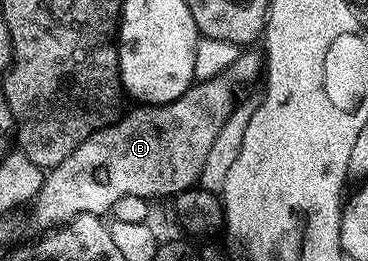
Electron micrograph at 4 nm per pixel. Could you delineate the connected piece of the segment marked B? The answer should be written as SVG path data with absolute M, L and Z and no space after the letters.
M221 73L201 78L169 103L133 106L133 111L125 110L115 123L86 137L66 161L45 174L40 192L31 200L37 232L59 227L82 213L107 216L114 201L127 195L155 201L197 186L214 139L238 99L228 77Z

